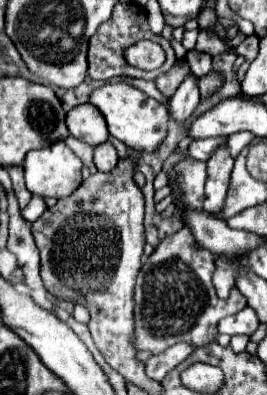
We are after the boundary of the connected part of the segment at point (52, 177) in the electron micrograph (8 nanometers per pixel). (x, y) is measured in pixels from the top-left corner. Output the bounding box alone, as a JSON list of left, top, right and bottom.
[24,142,82,196]

